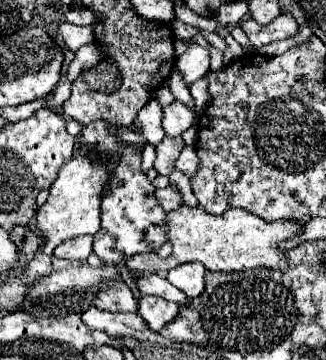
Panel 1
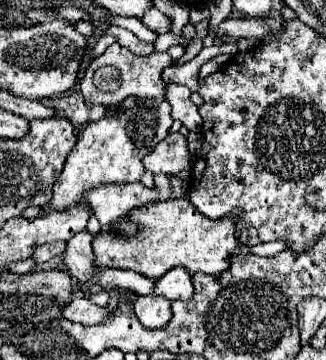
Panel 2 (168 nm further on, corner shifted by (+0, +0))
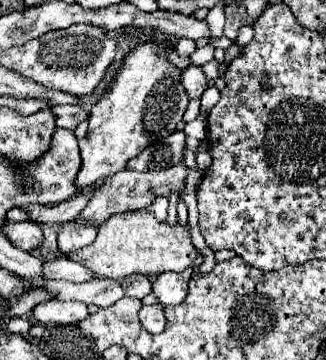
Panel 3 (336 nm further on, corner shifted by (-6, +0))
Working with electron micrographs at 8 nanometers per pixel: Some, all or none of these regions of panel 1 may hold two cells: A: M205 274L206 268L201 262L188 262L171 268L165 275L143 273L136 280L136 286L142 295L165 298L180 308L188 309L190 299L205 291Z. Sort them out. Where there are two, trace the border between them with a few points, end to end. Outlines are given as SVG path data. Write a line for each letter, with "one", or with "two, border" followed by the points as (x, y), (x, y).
A: two, border (165, 275), (168, 281), (181, 289), (190, 298)

